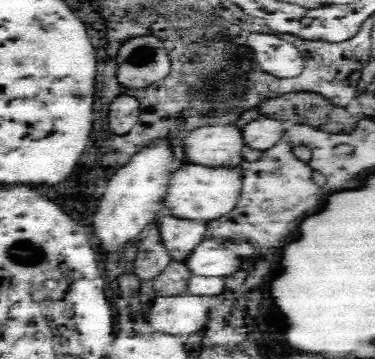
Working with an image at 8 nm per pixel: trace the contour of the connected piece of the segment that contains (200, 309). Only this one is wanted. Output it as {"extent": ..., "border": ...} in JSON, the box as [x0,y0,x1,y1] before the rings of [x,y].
{"extent":[148,296,208,334],"border":[[[164,296],[156,298],[148,322],[154,326],[154,332],[176,334],[194,334],[202,330],[208,322],[208,308],[202,302],[202,296]]]}

